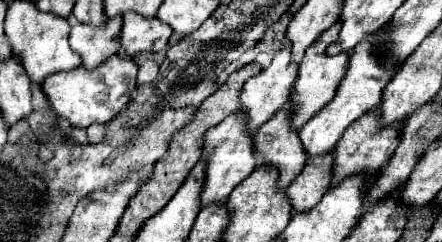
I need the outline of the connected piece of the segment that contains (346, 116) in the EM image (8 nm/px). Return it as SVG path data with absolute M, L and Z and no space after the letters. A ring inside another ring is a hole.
M368 35L368 39L362 39L354 47L354 51L350 55L346 77L340 81L334 99L330 103L326 103L300 129L300 139L304 143L304 149L306 149L308 157L310 159L320 157L320 155L328 153L332 147L336 147L336 139L340 139L340 135L344 133L344 127L350 127L368 109L372 109L372 107L376 107L380 103L382 91L384 91L384 87L388 85L390 79L392 79L392 75L388 75L388 71L384 71L384 67L380 67L380 63L376 63L376 55L372 55L372 35Z

